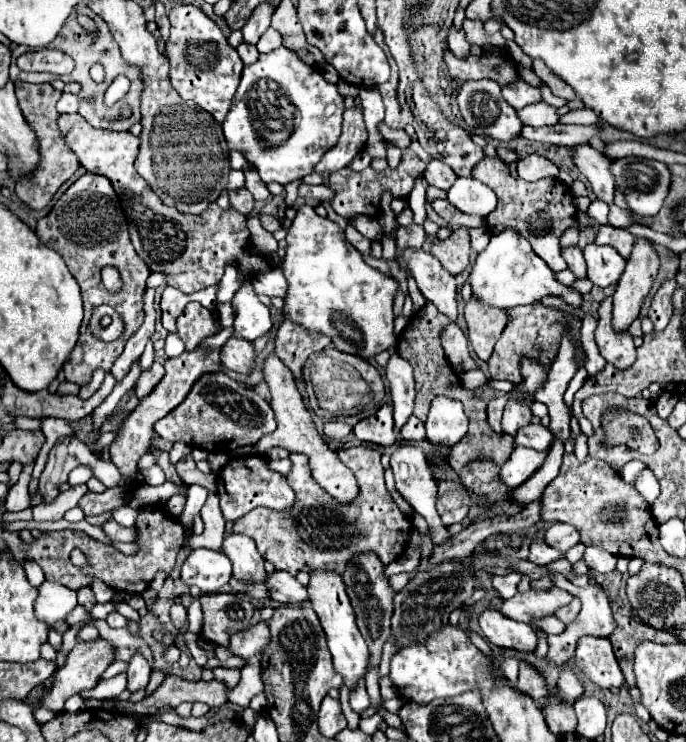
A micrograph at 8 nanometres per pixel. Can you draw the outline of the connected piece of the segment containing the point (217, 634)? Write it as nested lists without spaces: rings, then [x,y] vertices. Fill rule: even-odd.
[[[210,592],[198,600],[204,612],[200,636],[218,646],[230,646],[228,630],[246,628],[254,614],[254,606],[232,592]]]

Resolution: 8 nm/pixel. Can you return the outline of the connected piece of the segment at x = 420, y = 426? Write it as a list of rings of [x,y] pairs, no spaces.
[[[412,414],[412,418],[408,420],[408,424],[400,430],[400,436],[402,436],[402,440],[406,438],[408,442],[420,442],[420,440],[426,440],[424,422]]]

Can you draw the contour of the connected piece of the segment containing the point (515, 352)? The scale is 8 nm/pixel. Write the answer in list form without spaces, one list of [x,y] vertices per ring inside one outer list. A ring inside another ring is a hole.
[[[532,304],[532,306],[518,306],[514,310],[506,310],[510,316],[510,322],[506,326],[506,330],[502,332],[500,340],[494,346],[494,354],[488,360],[488,370],[490,376],[496,380],[510,380],[510,382],[518,382],[520,380],[520,356],[532,356],[540,362],[552,364],[556,354],[558,354],[558,346],[560,346],[560,338],[562,338],[562,330],[566,324],[574,326],[572,334],[578,338],[580,336],[580,322],[572,320],[570,316],[562,314],[556,308],[546,308],[540,304]]]

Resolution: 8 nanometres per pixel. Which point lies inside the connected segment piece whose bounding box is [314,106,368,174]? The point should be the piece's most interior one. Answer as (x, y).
(353, 138)

